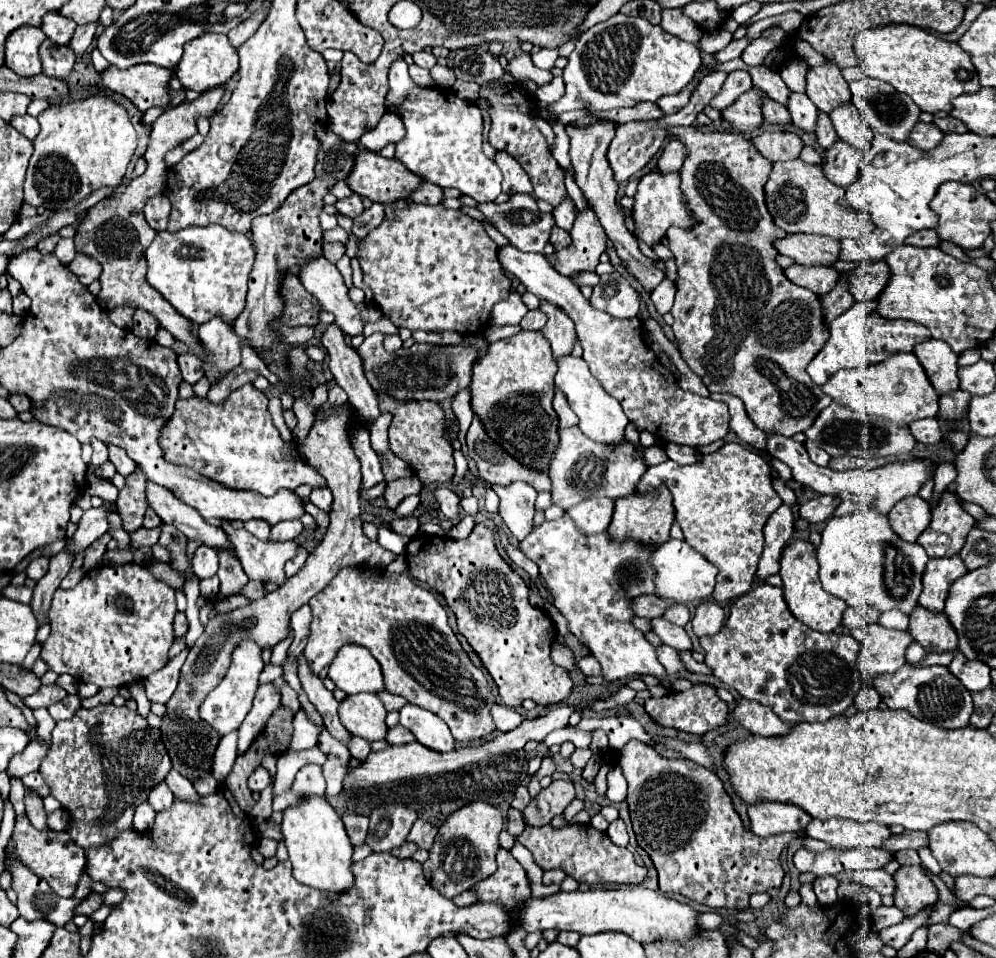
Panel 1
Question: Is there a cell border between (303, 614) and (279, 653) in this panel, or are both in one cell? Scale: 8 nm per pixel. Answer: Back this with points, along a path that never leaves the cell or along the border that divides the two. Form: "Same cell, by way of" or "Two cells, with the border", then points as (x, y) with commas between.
Two cells, with the border (286, 663), (289, 647), (291, 646), (291, 643), (293, 643), (293, 637), (295, 637), (295, 633), (293, 633), (293, 629), (291, 629), (290, 625)

